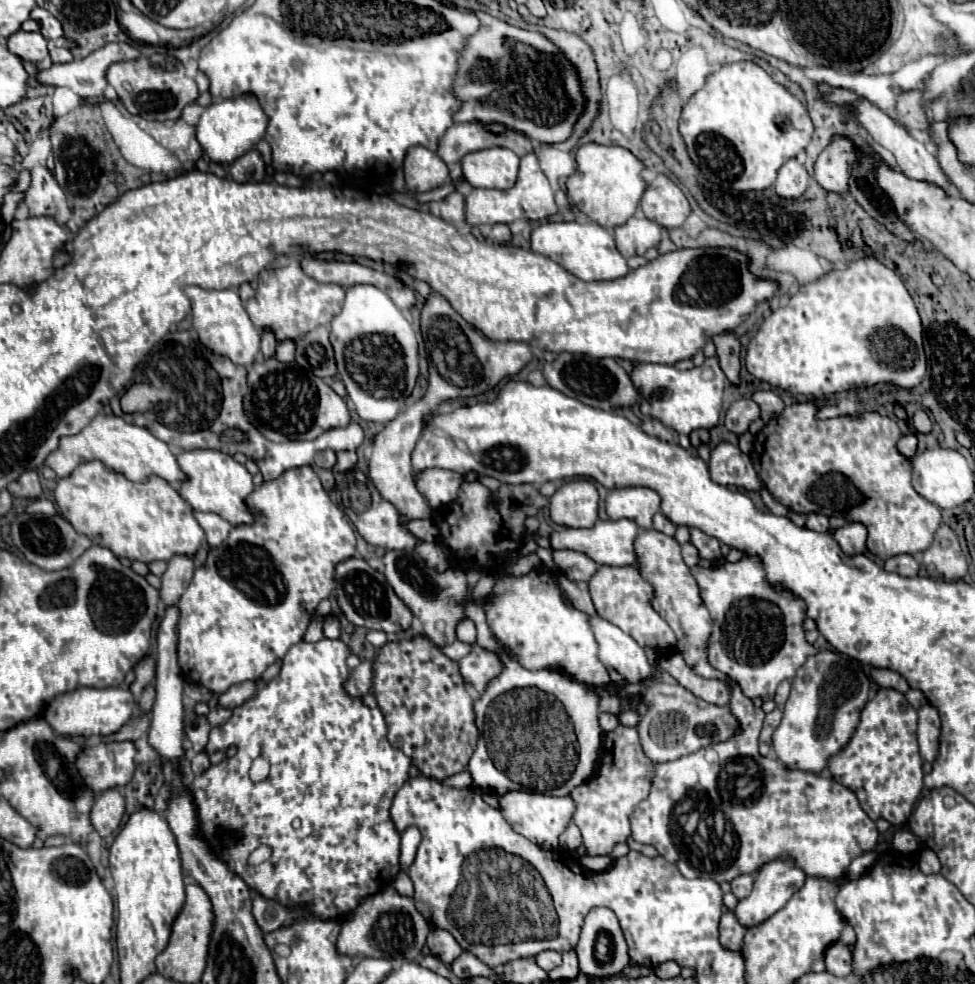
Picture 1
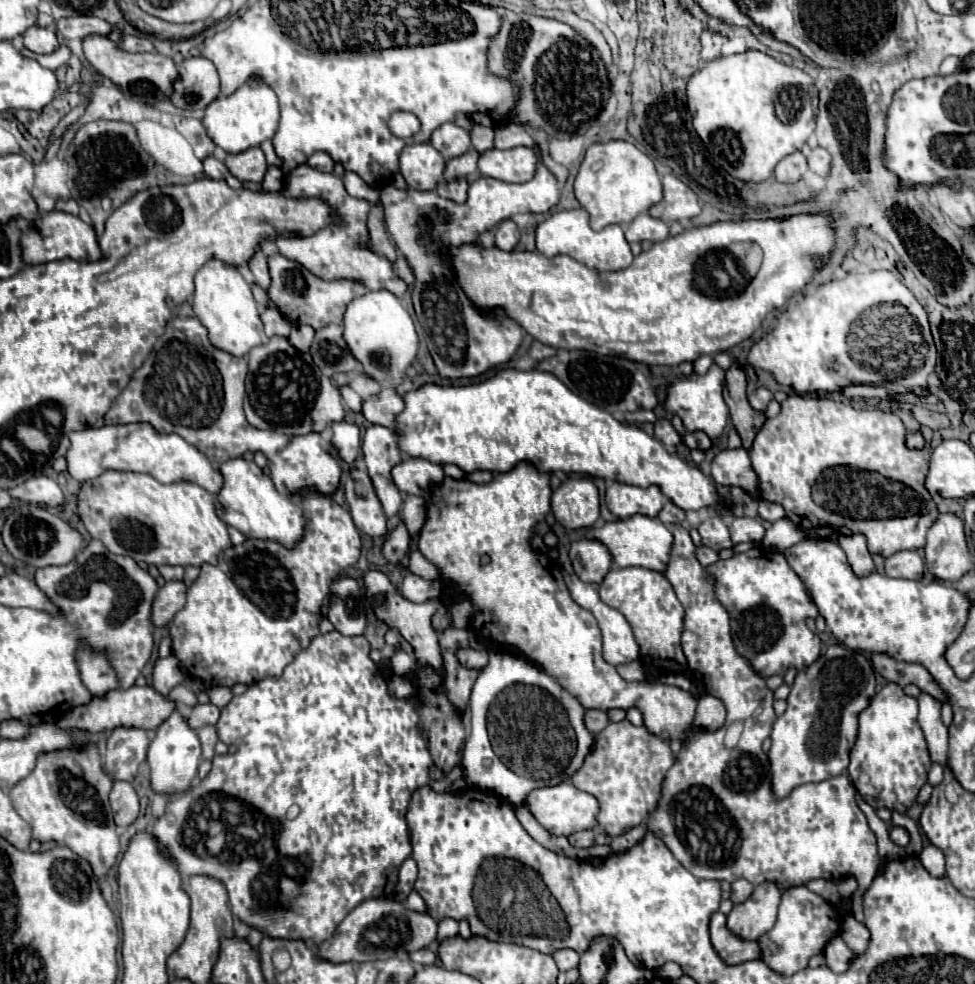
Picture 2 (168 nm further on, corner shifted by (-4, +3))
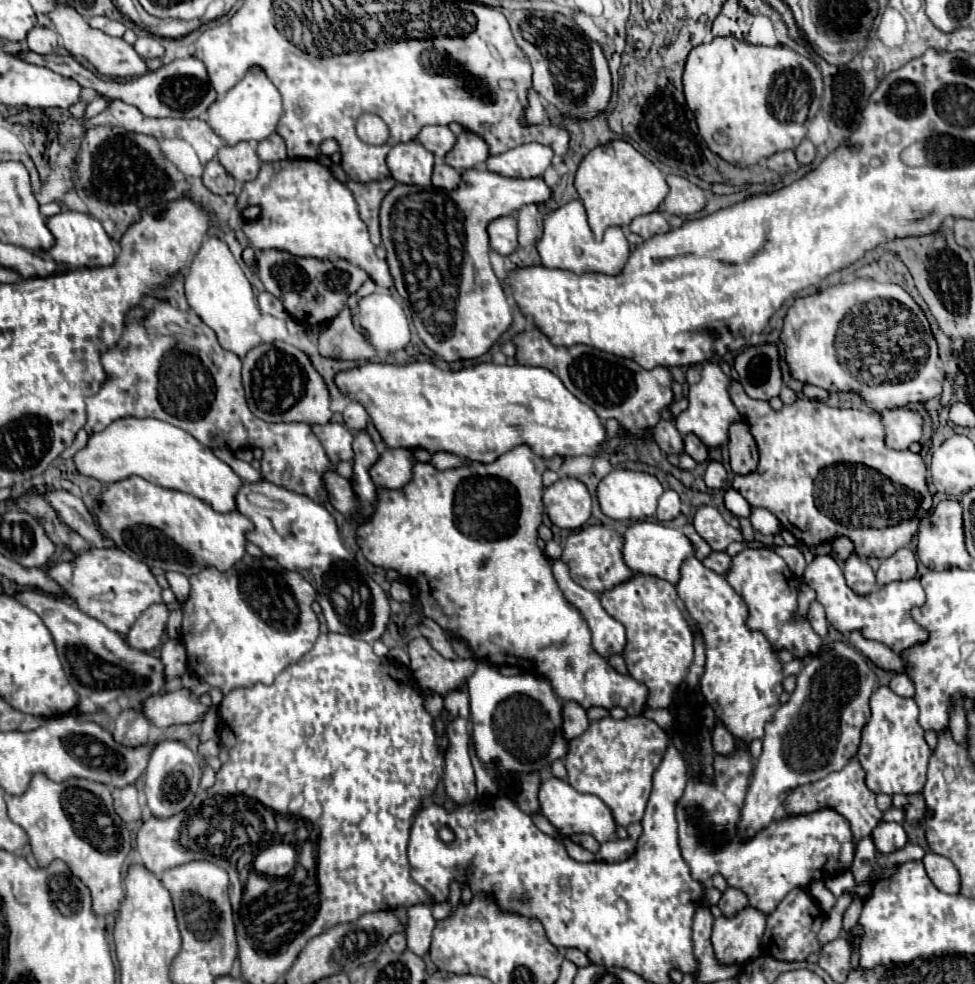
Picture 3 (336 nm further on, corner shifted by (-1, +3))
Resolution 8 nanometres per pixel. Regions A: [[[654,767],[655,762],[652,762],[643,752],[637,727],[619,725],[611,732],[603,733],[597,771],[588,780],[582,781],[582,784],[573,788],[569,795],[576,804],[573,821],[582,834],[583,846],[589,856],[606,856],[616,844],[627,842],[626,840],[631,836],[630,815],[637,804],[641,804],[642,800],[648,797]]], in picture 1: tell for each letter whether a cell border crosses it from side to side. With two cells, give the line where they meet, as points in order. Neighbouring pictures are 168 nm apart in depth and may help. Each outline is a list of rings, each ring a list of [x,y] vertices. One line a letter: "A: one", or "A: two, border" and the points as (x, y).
A: one

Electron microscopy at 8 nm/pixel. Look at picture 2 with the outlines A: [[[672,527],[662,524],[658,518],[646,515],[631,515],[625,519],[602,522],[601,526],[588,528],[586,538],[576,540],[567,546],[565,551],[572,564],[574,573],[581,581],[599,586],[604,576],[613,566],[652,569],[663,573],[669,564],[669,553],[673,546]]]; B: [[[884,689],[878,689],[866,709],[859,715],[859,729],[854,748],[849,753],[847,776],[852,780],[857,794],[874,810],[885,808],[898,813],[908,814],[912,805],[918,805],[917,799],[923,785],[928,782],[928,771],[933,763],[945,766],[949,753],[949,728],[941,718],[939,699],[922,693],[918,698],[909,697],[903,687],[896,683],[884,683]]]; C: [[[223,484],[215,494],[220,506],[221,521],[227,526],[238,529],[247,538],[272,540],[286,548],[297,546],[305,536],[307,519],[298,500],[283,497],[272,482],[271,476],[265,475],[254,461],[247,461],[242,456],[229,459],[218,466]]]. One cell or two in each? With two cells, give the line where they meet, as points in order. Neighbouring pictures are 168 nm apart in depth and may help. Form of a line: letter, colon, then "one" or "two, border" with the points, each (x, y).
A: two, border (586, 538), (599, 540), (607, 549), (614, 564)
B: two, border (917, 698), (917, 723), (922, 731), (927, 753), (932, 763)
C: one

